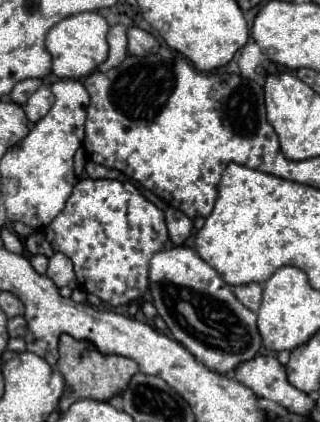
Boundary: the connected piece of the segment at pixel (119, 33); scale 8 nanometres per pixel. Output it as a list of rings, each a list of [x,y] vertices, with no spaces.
[[[113,25],[113,27],[109,29],[109,33],[107,33],[109,57],[107,57],[107,61],[99,67],[101,71],[113,69],[115,65],[119,65],[119,63],[125,59],[125,55],[127,55],[127,37],[125,37],[125,33],[127,33],[127,27],[125,27],[125,25]]]

